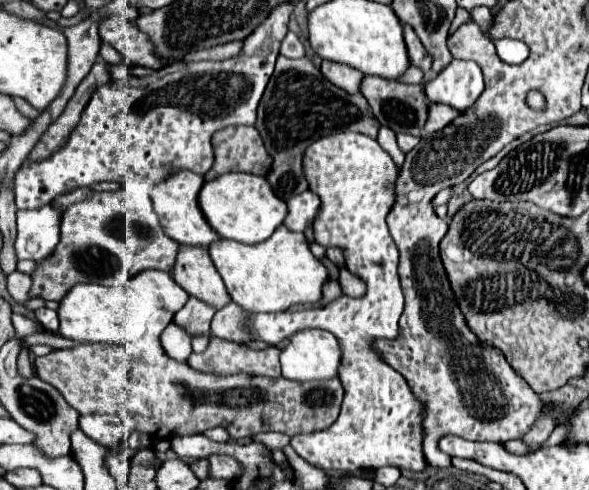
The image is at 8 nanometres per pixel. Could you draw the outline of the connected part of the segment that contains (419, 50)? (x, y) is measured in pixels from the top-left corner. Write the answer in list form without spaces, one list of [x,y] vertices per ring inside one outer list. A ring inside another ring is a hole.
[[[404,26],[404,40],[406,40],[406,46],[408,46],[408,54],[412,58],[412,64],[414,66],[422,66],[424,72],[430,72],[430,66],[432,66],[432,56],[426,52],[426,48],[420,44],[420,40],[416,38],[412,26]]]

